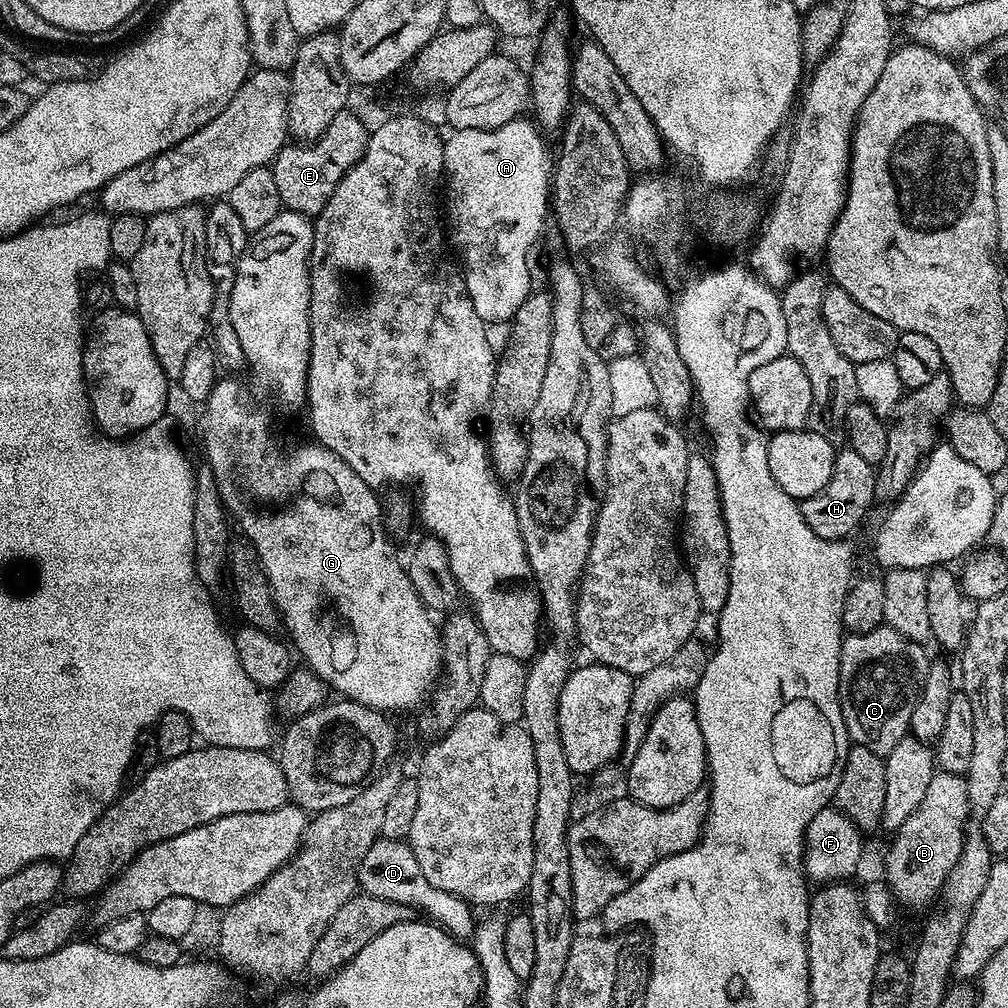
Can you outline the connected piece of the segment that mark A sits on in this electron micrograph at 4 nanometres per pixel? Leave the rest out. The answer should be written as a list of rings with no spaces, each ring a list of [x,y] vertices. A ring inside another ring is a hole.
[[[517,118],[506,122],[506,126],[498,126],[494,130],[474,130],[473,128],[462,128],[451,133],[444,141],[444,176],[446,177],[446,224],[448,227],[448,238],[451,245],[458,248],[460,252],[460,264],[464,274],[464,281],[467,286],[467,293],[470,294],[471,302],[474,303],[474,310],[478,316],[490,326],[500,322],[509,323],[515,316],[522,302],[532,293],[530,287],[530,268],[528,258],[536,239],[544,232],[544,219],[550,216],[550,189],[552,186],[552,173],[554,171],[553,153],[548,153],[544,145],[545,133],[531,119]]]

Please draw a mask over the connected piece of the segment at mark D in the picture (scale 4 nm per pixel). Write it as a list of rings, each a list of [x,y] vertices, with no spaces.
[[[376,840],[374,846],[366,850],[366,858],[362,858],[360,867],[356,869],[356,879],[361,893],[408,904],[417,913],[425,912],[429,921],[439,924],[445,932],[451,932],[457,938],[473,935],[473,905],[454,894],[446,894],[446,890],[430,886],[430,882],[426,882],[426,874],[422,874],[422,869],[418,867],[418,858],[414,858],[412,849],[403,840]]]

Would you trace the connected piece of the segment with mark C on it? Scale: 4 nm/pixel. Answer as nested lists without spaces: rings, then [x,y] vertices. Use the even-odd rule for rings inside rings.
[[[881,626],[869,632],[854,632],[845,635],[840,642],[840,705],[842,718],[852,744],[866,746],[874,754],[886,757],[898,742],[910,732],[910,714],[914,710],[924,679],[928,673],[930,656],[924,653],[924,644],[914,642],[898,630]]]

